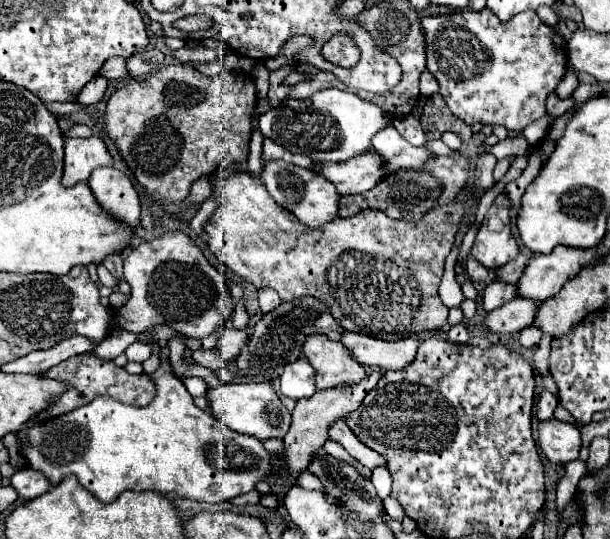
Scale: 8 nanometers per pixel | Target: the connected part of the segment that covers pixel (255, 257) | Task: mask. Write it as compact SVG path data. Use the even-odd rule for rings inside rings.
M247 170L223 174L213 184L213 196L219 200L215 214L205 222L211 252L235 274L255 288L275 288L281 300L289 302L301 296L315 296L325 302L347 332L369 334L383 340L407 338L413 332L433 330L447 324L449 308L441 302L437 288L443 276L445 258L455 244L459 224L467 212L463 202L435 206L419 222L393 220L377 210L363 210L355 216L337 216L323 228L307 228L291 212L271 200L263 182Z

